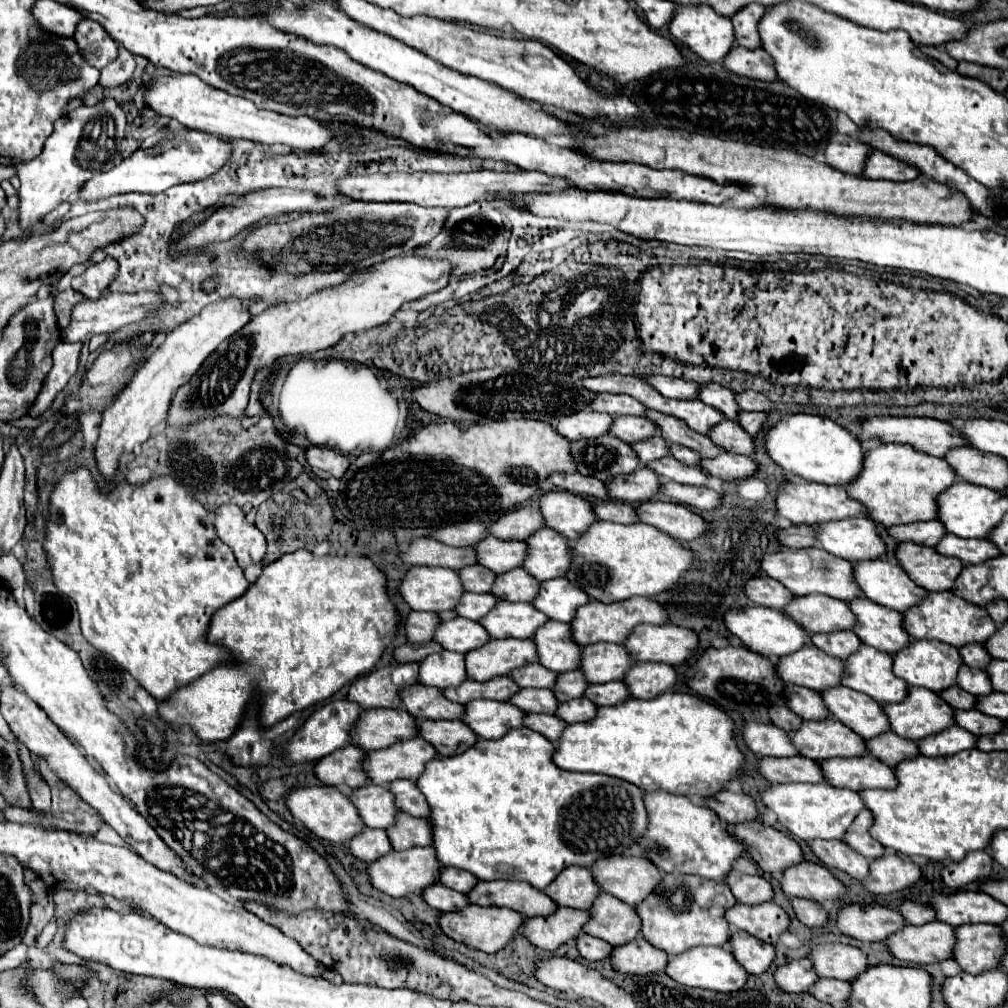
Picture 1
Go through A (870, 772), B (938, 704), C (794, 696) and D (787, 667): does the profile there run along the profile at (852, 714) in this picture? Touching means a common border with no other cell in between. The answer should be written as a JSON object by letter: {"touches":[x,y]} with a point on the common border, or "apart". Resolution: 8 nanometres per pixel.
{"A":"apart","B":{"touches":[887,717]},"C":{"touches":[825,704]},"D":{"touches":[831,687]}}

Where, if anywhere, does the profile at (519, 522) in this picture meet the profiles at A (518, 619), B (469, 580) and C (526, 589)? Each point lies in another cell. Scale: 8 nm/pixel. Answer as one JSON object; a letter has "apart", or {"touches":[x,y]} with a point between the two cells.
{"A":"apart","B":"apart","C":"apart"}

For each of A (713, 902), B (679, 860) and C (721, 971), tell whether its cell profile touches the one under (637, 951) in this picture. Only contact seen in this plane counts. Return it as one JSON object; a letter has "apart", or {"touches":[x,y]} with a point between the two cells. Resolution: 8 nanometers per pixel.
{"A":{"touches":[655,946]},"B":"apart","C":{"touches":[666,963]}}

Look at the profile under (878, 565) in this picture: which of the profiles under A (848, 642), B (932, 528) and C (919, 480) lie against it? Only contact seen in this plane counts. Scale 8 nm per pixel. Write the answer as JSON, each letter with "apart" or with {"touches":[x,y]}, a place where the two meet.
{"A":"apart","B":"apart","C":"apart"}

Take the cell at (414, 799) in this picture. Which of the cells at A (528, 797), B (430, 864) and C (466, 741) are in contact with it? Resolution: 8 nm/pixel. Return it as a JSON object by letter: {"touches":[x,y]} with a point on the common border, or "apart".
{"A":{"touches":[425,799]},"B":"apart","C":"apart"}

